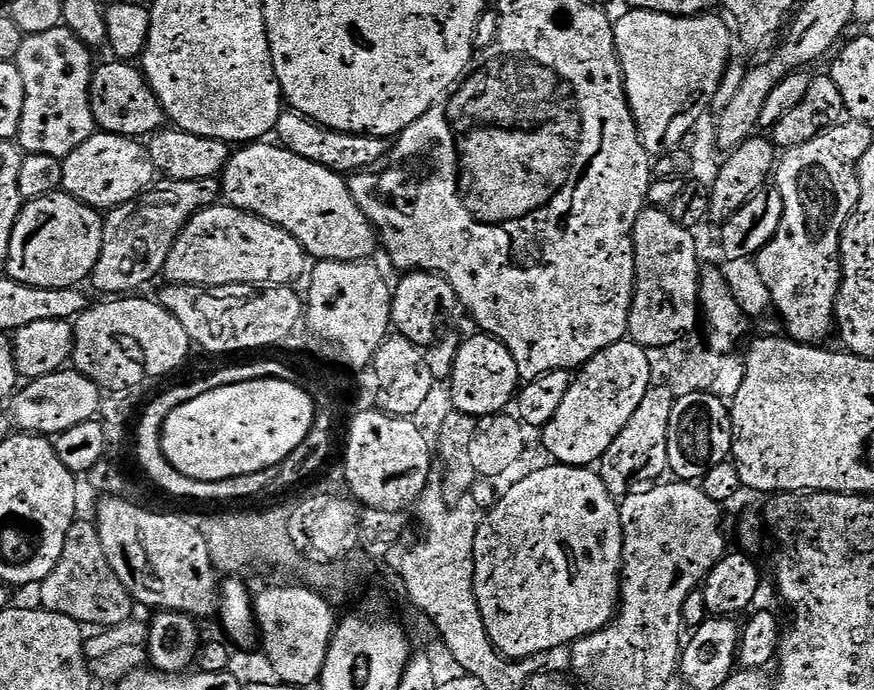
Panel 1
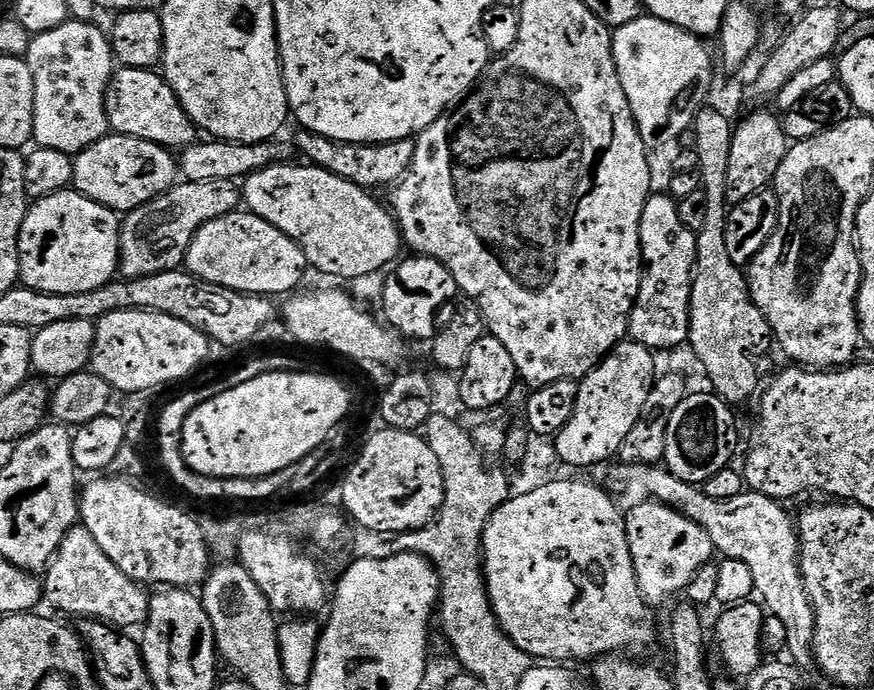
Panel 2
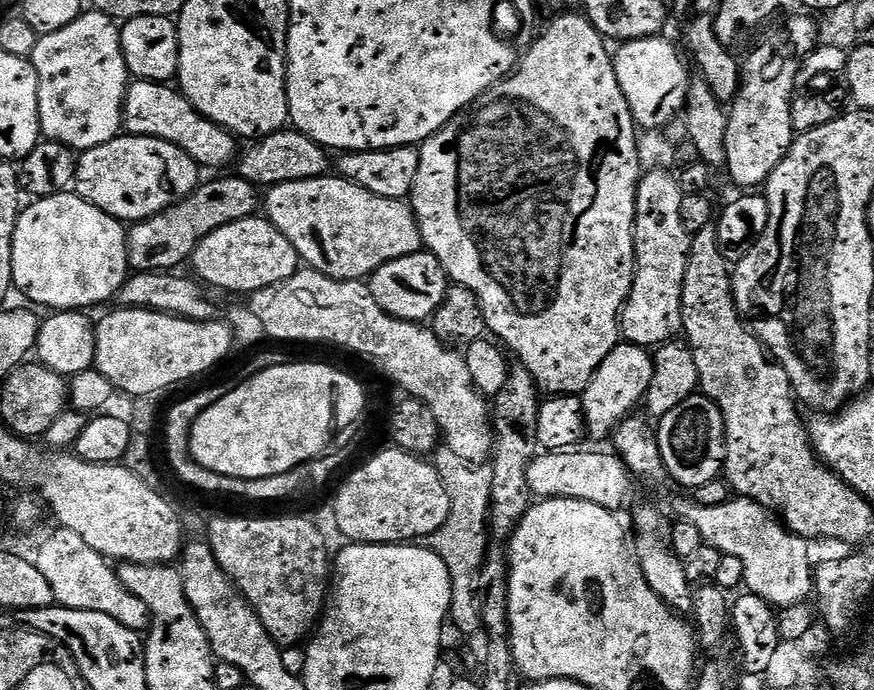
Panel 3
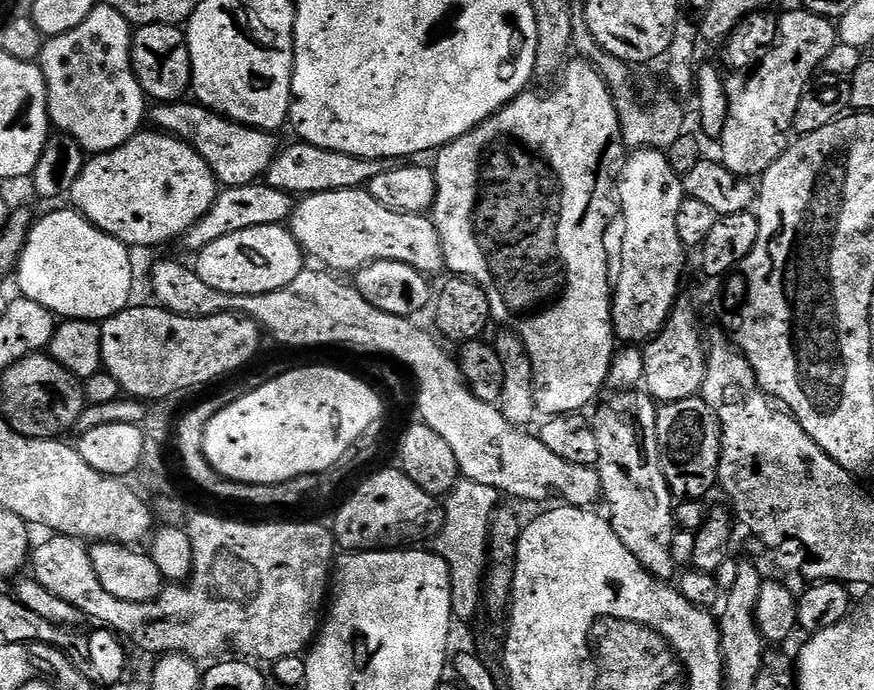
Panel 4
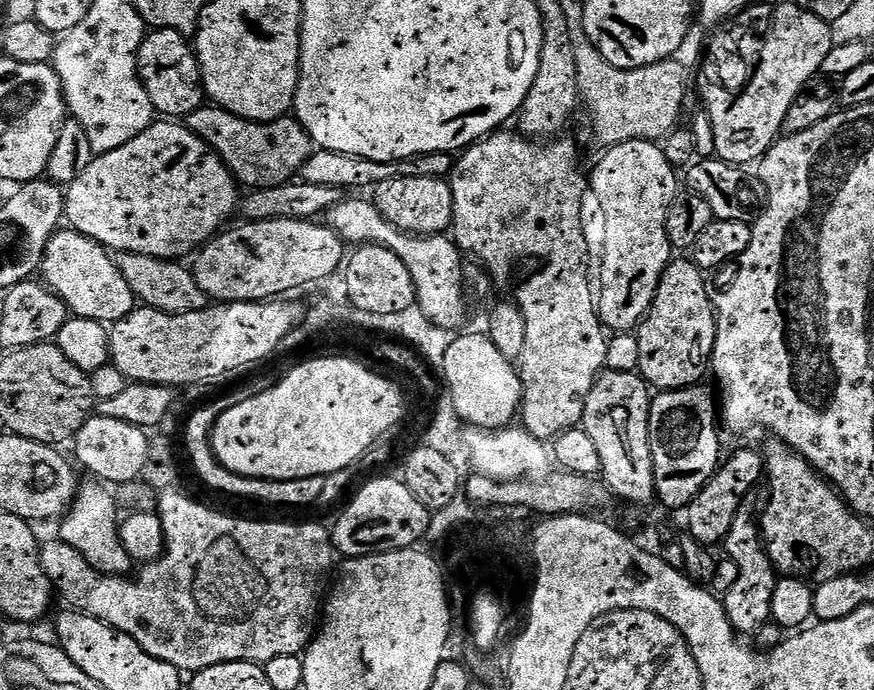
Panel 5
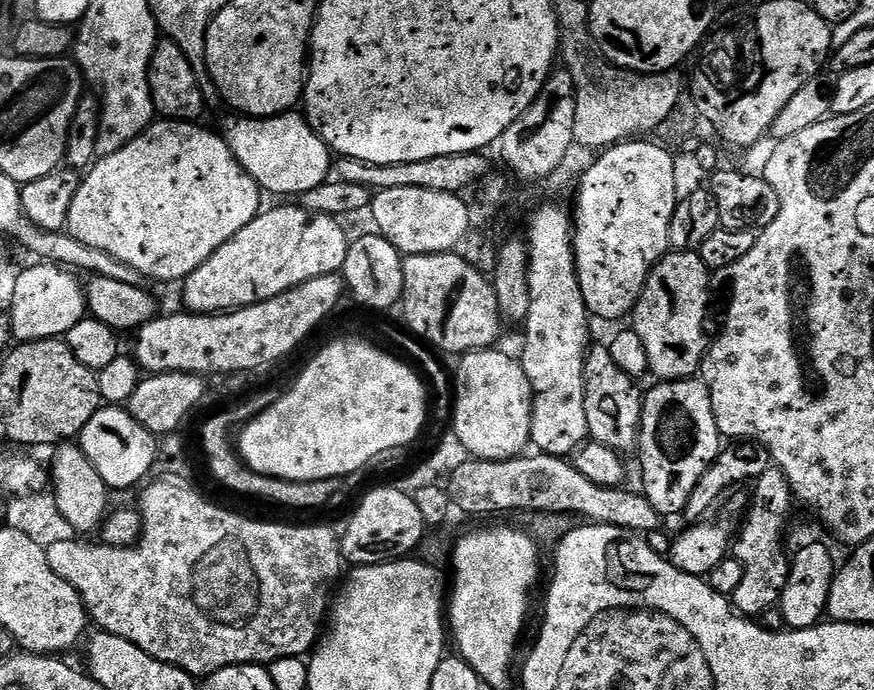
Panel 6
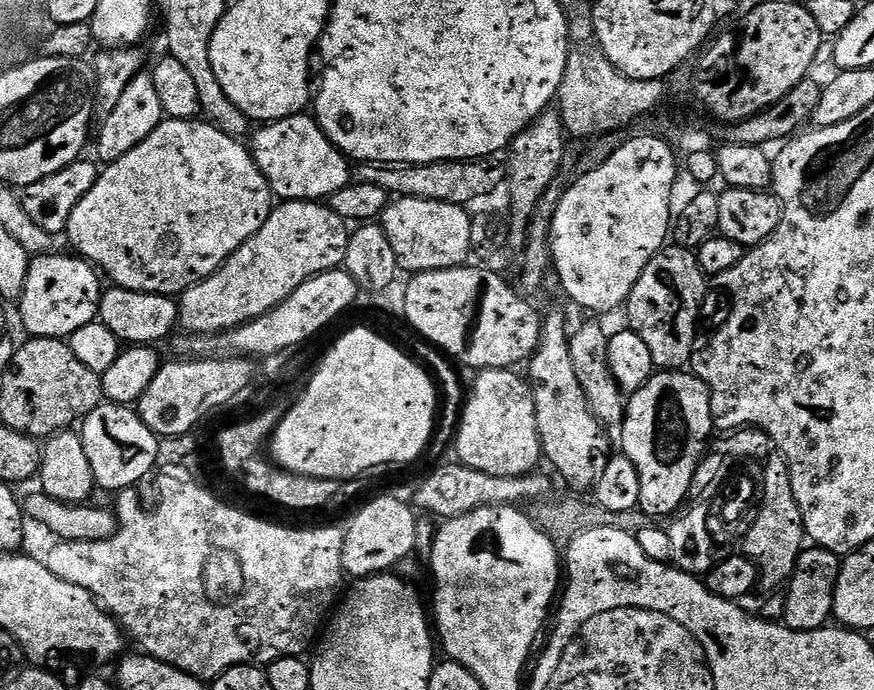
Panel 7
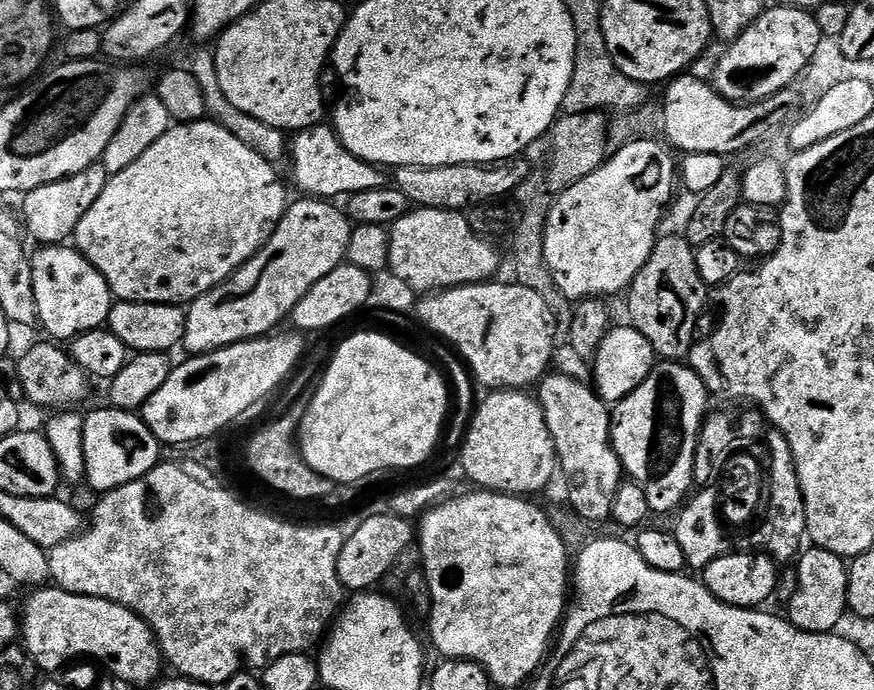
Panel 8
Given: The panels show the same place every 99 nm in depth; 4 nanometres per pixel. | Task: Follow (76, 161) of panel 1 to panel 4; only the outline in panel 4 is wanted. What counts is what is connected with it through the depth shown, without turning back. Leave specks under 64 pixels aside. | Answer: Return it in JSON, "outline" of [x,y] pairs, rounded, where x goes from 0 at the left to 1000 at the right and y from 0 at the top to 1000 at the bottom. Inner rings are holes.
{"outline":[[[182,188],[169,190],[161,190],[149,206],[135,212],[135,217],[106,225],[97,236],[94,252],[89,252],[89,264],[85,264],[80,280],[80,296],[86,306],[152,361],[172,359],[176,354],[188,354],[199,342],[207,343],[238,307],[249,277],[249,262],[240,241],[236,241],[216,209]]]}

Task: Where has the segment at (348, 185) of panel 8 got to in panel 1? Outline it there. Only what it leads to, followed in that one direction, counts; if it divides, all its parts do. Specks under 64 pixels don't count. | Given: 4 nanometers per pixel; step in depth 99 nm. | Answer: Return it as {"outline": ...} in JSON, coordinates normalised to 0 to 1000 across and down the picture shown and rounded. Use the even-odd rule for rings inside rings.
{"outline":[[[127,91],[113,94],[105,106],[105,164],[111,187],[152,200],[169,200],[184,190],[190,180],[188,157],[169,123],[168,110],[154,91]]]}

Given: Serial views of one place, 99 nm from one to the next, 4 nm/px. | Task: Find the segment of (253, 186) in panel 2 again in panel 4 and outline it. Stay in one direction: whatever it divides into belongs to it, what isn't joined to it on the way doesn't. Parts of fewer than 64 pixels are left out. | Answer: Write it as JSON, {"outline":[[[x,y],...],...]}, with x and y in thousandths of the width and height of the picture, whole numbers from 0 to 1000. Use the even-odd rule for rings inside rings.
{"outline":[[[416,272],[360,278],[340,288],[332,314],[332,335],[334,343],[354,372],[363,371],[372,383],[367,383],[372,390],[384,397],[394,397],[389,394],[398,388],[398,348],[407,348],[407,365],[416,380],[450,377],[451,380],[465,380],[465,386],[474,386],[479,394],[486,397],[509,393],[506,351],[501,345],[501,333],[493,316],[478,307],[446,304],[437,299],[437,293],[428,293],[426,283]]]}

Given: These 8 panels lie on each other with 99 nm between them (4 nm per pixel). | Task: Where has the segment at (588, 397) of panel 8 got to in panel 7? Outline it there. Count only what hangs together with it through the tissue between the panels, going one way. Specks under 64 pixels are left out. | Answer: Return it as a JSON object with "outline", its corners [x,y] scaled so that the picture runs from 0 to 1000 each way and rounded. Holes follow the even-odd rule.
{"outline":[[[632,452],[628,458],[624,457],[618,500],[603,529],[603,543],[609,555],[621,665],[628,667],[636,677],[642,693],[650,696],[652,706],[676,709],[691,680],[692,657],[697,651],[691,639],[692,622],[675,594],[670,571],[661,554],[661,542],[657,542],[657,519],[652,516],[651,491],[652,475],[645,471],[644,455]]]}

